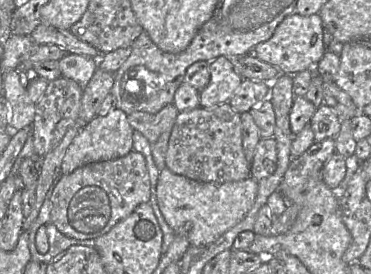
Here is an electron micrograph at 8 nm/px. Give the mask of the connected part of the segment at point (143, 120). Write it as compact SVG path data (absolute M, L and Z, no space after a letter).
M172 103L155 114L136 111L127 117L131 128L140 132L149 141L151 153L159 171L166 168L169 138L178 113Z

